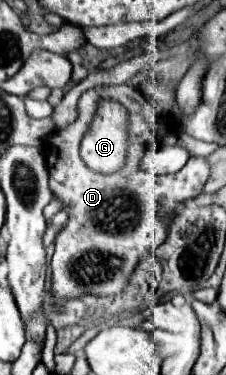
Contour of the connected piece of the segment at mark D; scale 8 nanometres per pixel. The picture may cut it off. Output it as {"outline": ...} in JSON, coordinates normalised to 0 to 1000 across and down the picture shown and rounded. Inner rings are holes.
{"outline":[[[522,224],[372,245],[354,261],[345,320],[301,336],[301,347],[239,352],[212,379],[204,427],[221,448],[221,507],[283,539],[283,555],[310,571],[301,603],[248,629],[248,672],[230,688],[230,784],[257,795],[336,795],[363,784],[460,789],[531,779],[611,693],[735,640],[735,608],[788,539],[876,523],[920,480],[920,437],[894,421],[841,421],[788,469],[664,475],[664,464],[637,464],[611,437],[681,363],[664,373],[611,373],[611,384],[566,384],[558,437],[522,459],[434,464],[381,448],[381,437],[354,427],[354,379],[407,325],[407,309],[425,309],[434,267],[504,267],[558,288],[566,352],[593,352],[593,336],[611,336],[628,299],[611,304],[602,293],[575,293],[584,267],[558,261],[558,235],[575,229]],[[611,517],[628,517],[628,528],[664,523],[708,544],[699,581],[673,581],[655,560],[619,549]]]}

